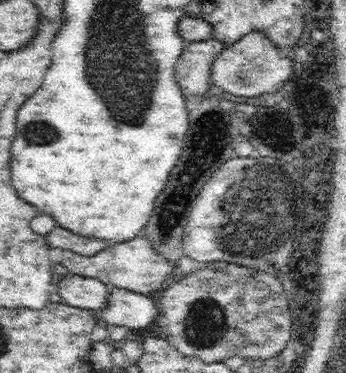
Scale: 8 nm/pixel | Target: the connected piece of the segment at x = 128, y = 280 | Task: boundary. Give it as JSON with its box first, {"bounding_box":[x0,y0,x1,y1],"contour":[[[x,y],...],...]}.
{"bounding_box":[61,237,175,296],"contour":[[[134,237],[130,241],[122,241],[122,243],[114,243],[107,245],[102,251],[95,253],[93,256],[83,256],[70,250],[64,250],[61,257],[62,266],[68,269],[70,274],[77,274],[83,277],[98,279],[102,284],[106,284],[108,289],[126,289],[140,295],[149,296],[154,292],[161,290],[175,275],[175,265],[167,261],[162,254],[156,252],[152,241],[142,237]]]}

